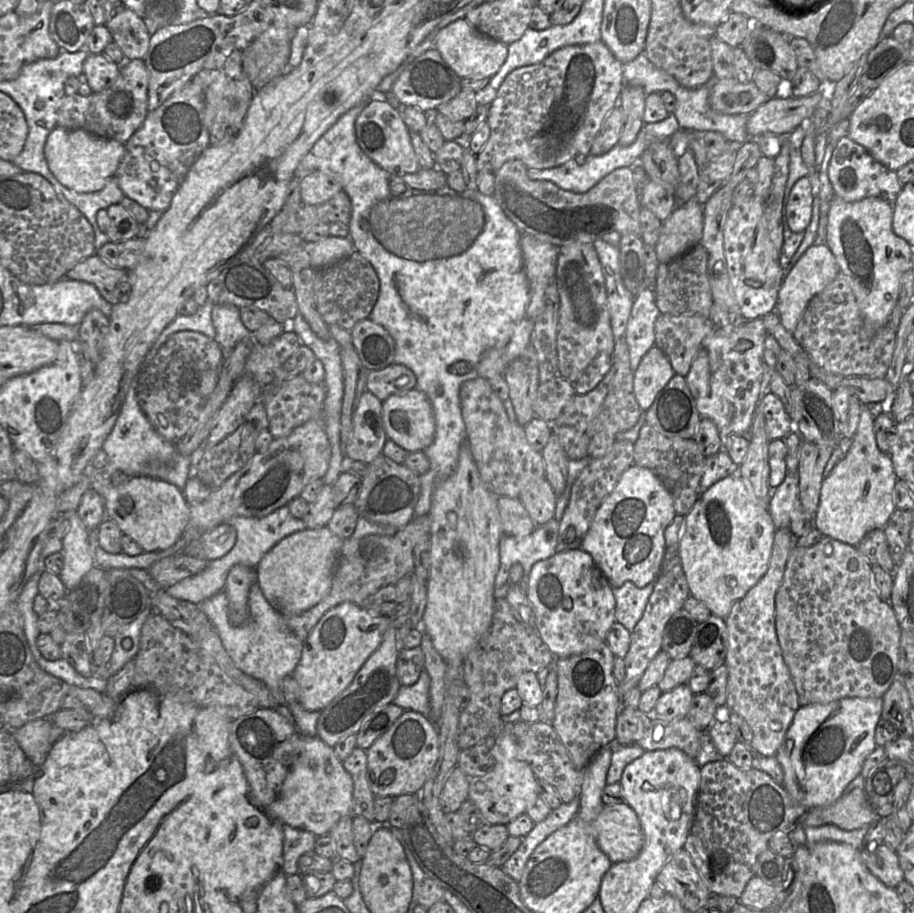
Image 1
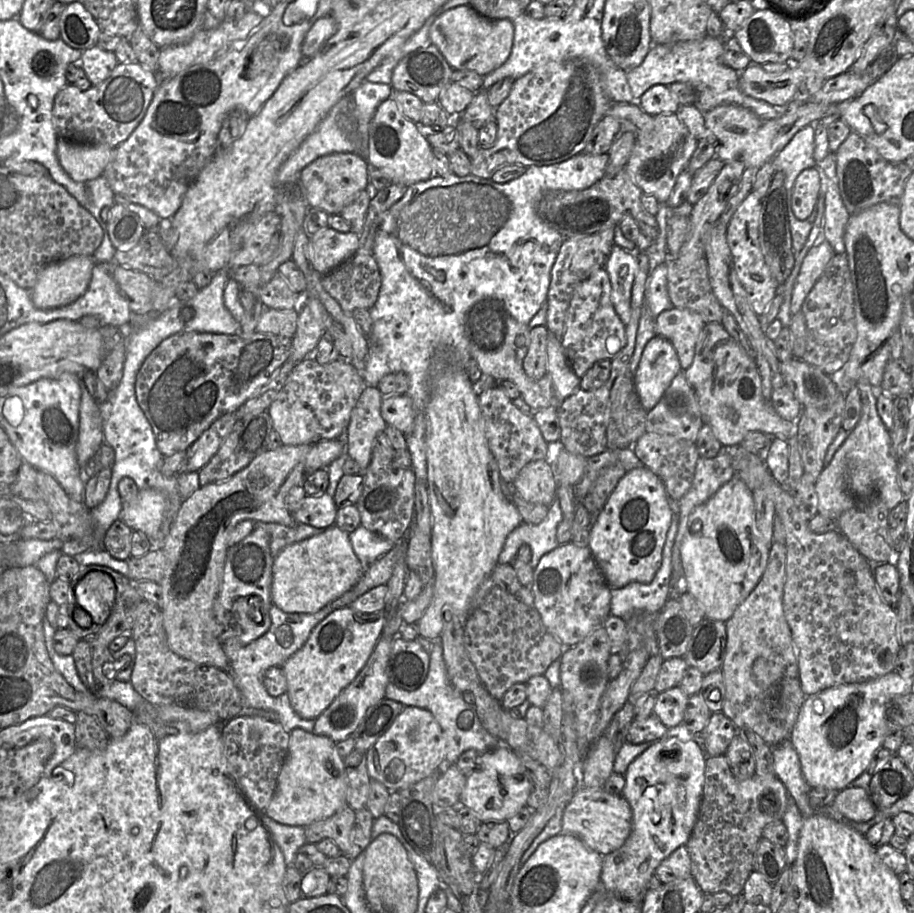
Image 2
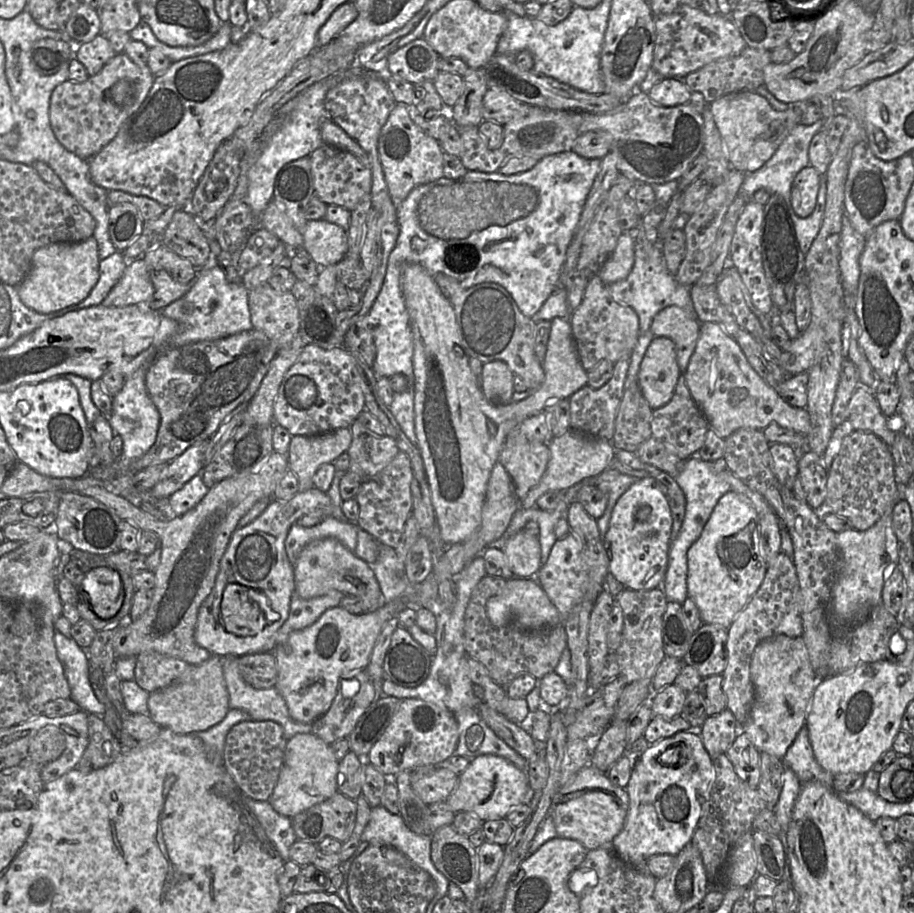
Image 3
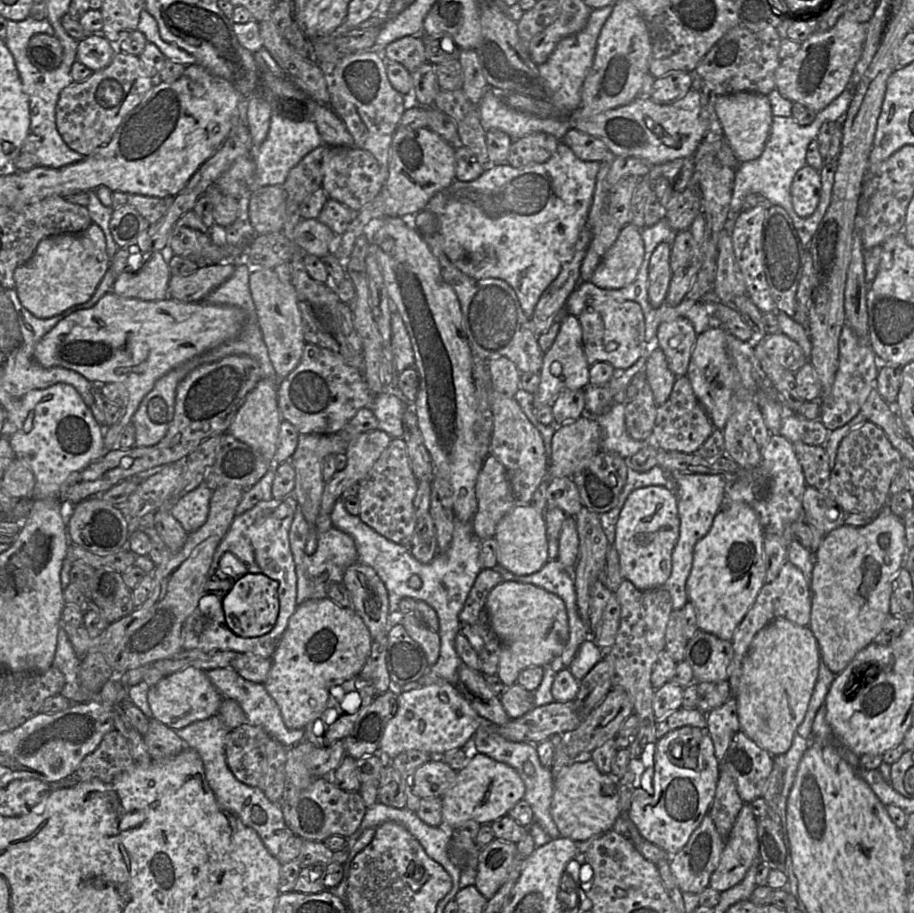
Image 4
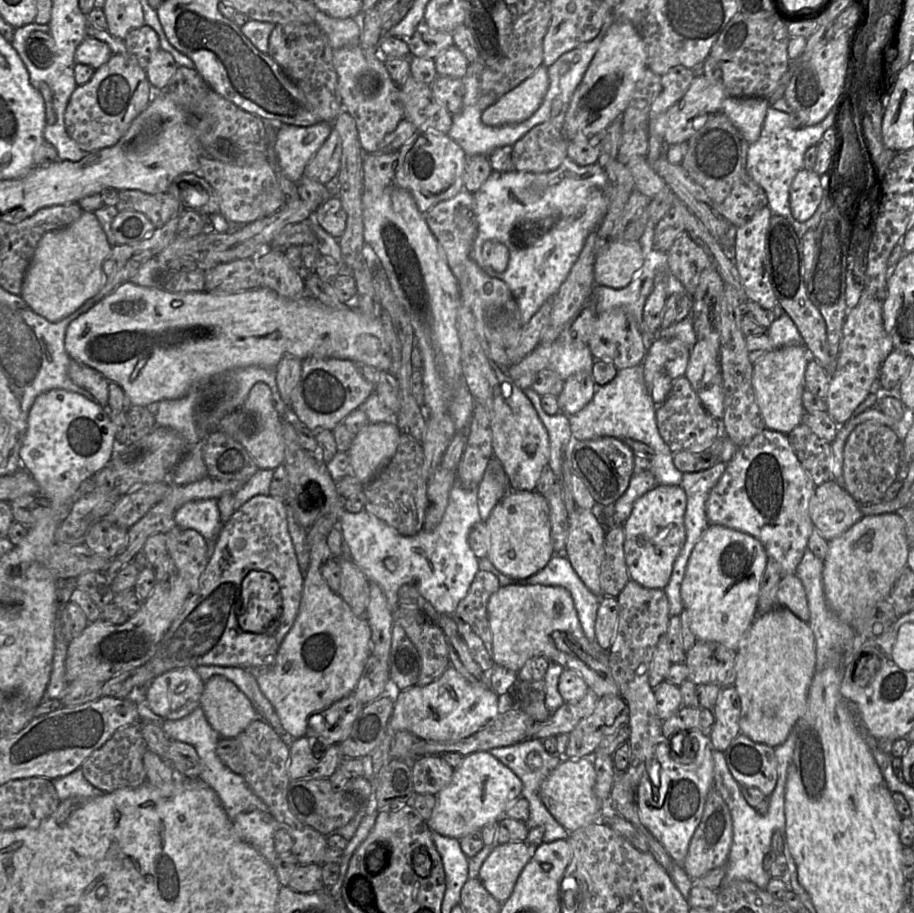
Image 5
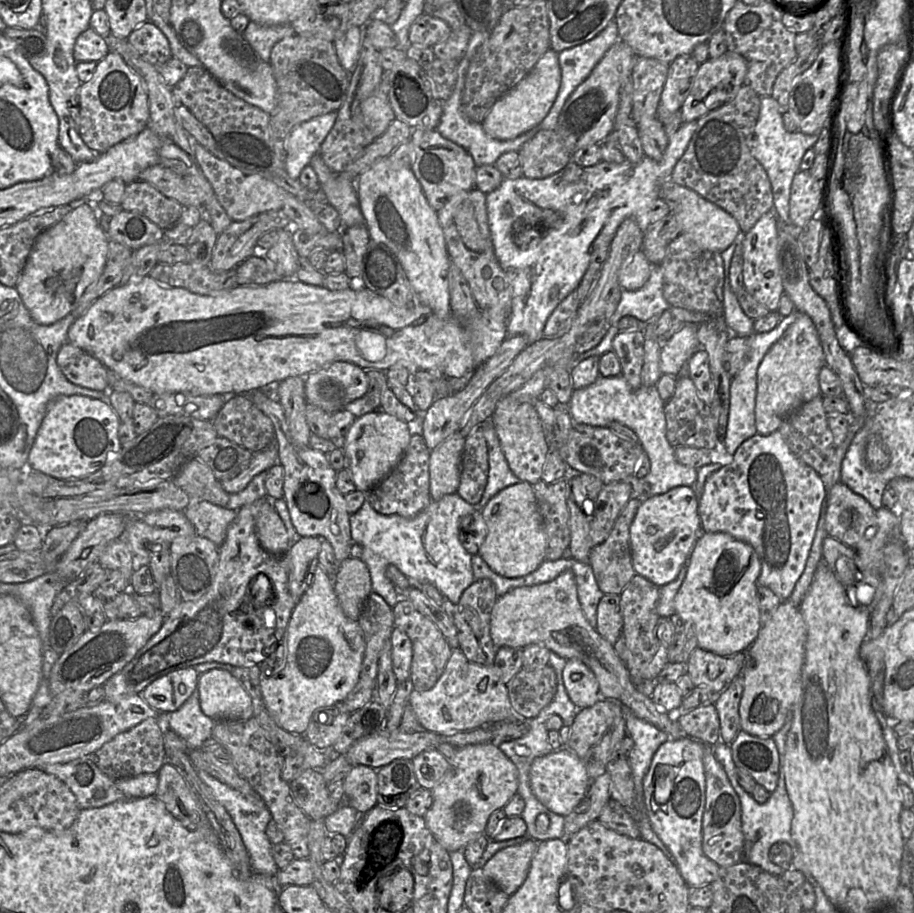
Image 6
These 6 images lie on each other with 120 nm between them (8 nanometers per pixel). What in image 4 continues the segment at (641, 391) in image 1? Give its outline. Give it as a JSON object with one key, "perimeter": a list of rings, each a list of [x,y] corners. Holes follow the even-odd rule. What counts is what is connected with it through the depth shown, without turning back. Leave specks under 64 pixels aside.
{"perimeter":[[[655,347],[644,366],[646,382],[649,384],[655,403],[659,406],[669,398],[677,377],[668,367],[661,348]]]}

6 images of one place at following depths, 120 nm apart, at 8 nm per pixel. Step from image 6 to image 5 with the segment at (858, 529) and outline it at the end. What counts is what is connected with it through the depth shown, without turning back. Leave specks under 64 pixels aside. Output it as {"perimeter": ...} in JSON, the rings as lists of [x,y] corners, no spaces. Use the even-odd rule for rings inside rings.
{"perimeter":[[[833,479],[815,487],[809,515],[826,541],[842,535],[863,517],[860,504]]]}

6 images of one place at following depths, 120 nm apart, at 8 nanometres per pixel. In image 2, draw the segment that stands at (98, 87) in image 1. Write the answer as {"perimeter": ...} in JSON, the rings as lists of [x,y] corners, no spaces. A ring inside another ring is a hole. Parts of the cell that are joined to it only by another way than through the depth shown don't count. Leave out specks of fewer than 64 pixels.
{"perimeter":[[[97,45],[85,49],[80,58],[80,67],[92,85],[107,79],[117,64],[118,60],[113,51],[103,50]]]}

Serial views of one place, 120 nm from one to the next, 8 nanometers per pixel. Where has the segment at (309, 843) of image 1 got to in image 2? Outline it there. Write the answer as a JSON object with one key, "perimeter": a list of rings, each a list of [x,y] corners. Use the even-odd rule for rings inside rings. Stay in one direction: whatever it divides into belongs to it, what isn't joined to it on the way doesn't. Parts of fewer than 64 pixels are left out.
{"perimeter":[[[264,811],[263,822],[281,850],[286,866],[292,866],[297,851],[306,843],[304,827],[280,824],[268,817]]]}

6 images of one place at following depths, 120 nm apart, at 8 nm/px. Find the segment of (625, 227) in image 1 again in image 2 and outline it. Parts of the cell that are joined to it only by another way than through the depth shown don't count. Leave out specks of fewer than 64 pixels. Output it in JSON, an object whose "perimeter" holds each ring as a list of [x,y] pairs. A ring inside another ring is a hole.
{"perimeter":[[[625,169],[621,170],[613,177],[604,176],[590,188],[573,191],[548,191],[546,192],[537,205],[538,215],[549,225],[555,228],[566,239],[591,235],[601,232],[610,227],[619,225],[626,214],[630,214],[639,225],[642,232],[650,239],[657,239],[659,234],[659,223],[656,216],[647,212],[641,202],[642,190],[633,182]]]}

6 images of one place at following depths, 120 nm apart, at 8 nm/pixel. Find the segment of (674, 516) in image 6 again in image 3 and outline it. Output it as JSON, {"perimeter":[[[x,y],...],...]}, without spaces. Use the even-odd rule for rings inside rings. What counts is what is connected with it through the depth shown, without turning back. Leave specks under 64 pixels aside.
{"perimeter":[[[644,477],[637,480],[615,504],[609,528],[604,537],[604,547],[609,559],[610,575],[623,587],[628,589],[648,591],[655,588],[662,588],[668,568],[671,529],[671,510],[666,496],[660,490],[660,483],[651,477]]]}

